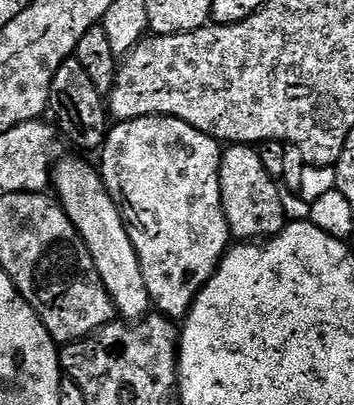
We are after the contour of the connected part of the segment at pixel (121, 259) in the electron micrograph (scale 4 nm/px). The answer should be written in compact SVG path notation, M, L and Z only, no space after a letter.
M60 160L51 168L50 182L53 187L56 185L59 205L68 218L67 225L76 229L84 242L99 277L96 277L99 285L107 291L115 313L124 320L143 319L148 306L150 310L150 299L142 280L138 255L128 239L128 227L124 225L119 210L113 206L112 199L105 194L99 177L88 178L87 172L76 163Z

